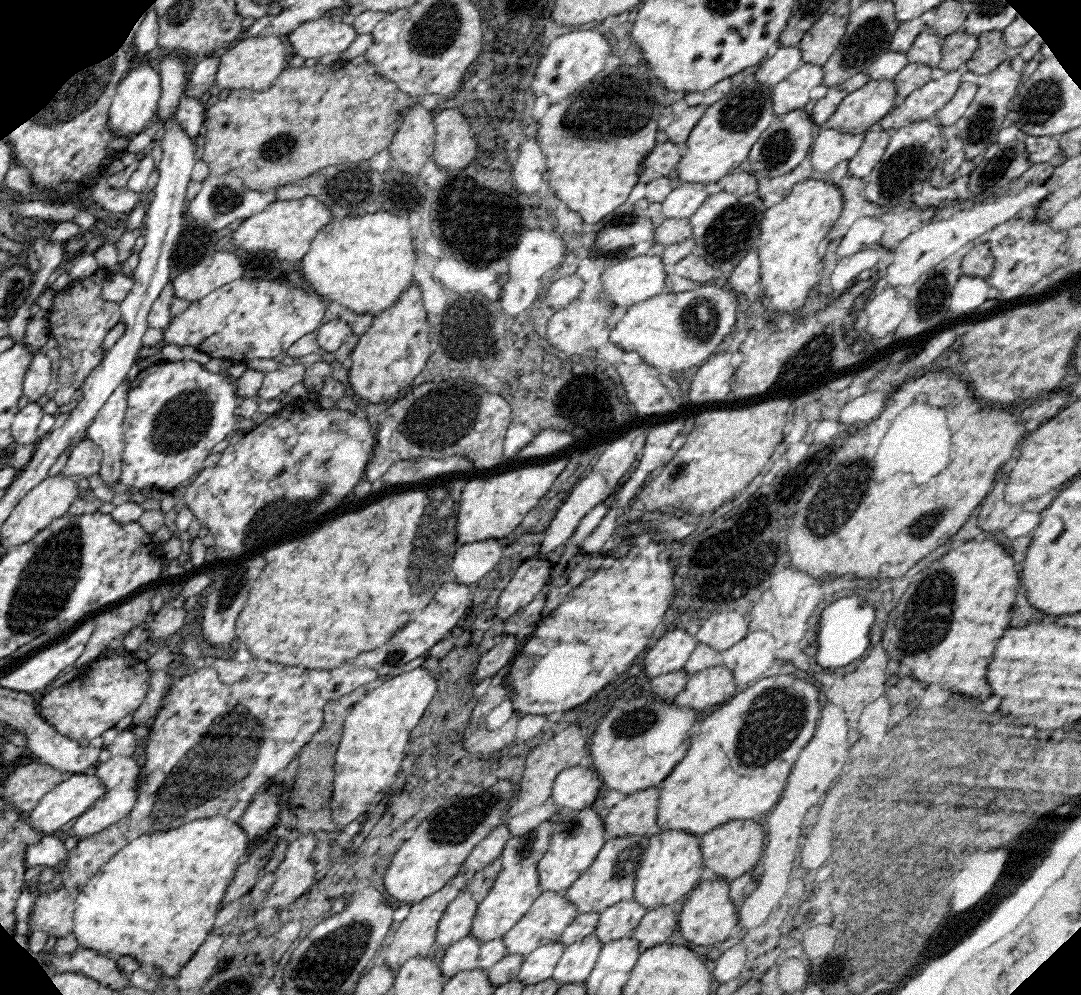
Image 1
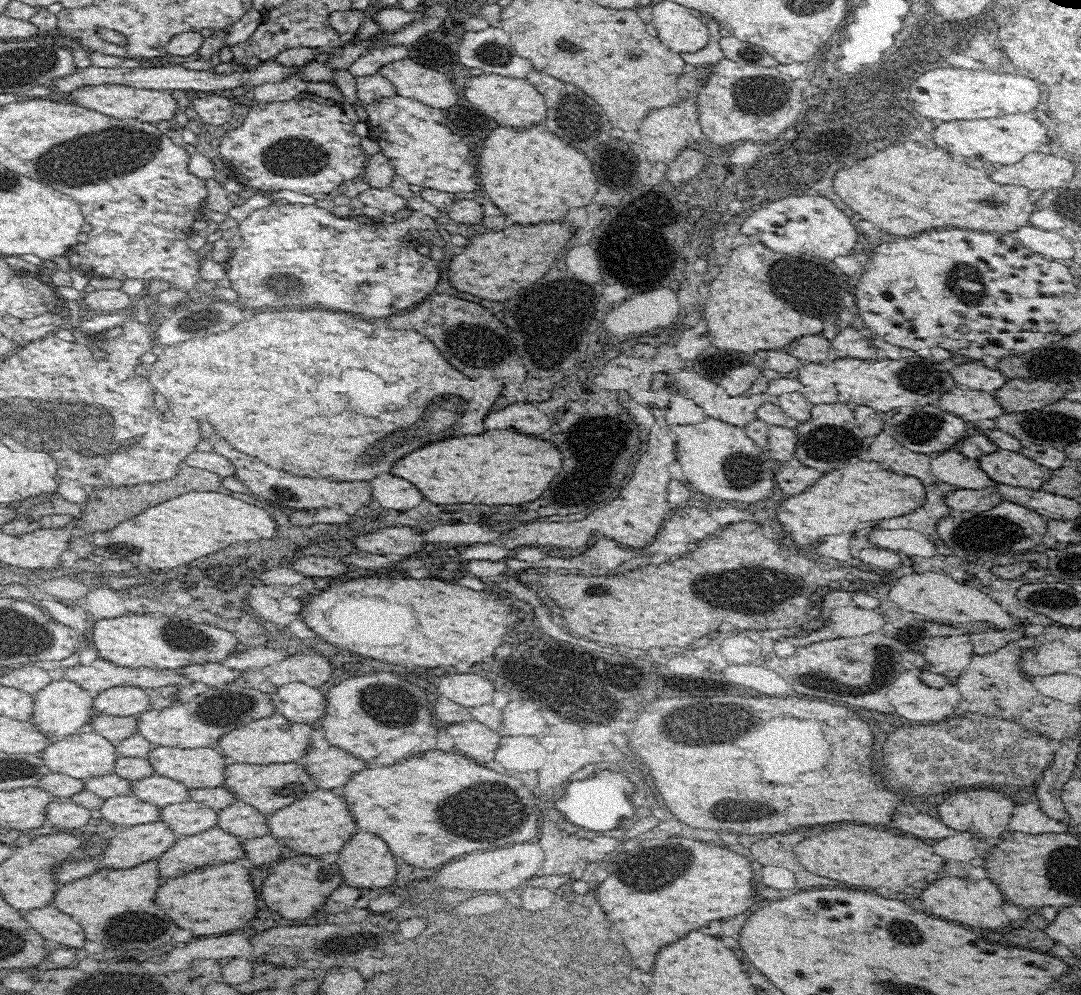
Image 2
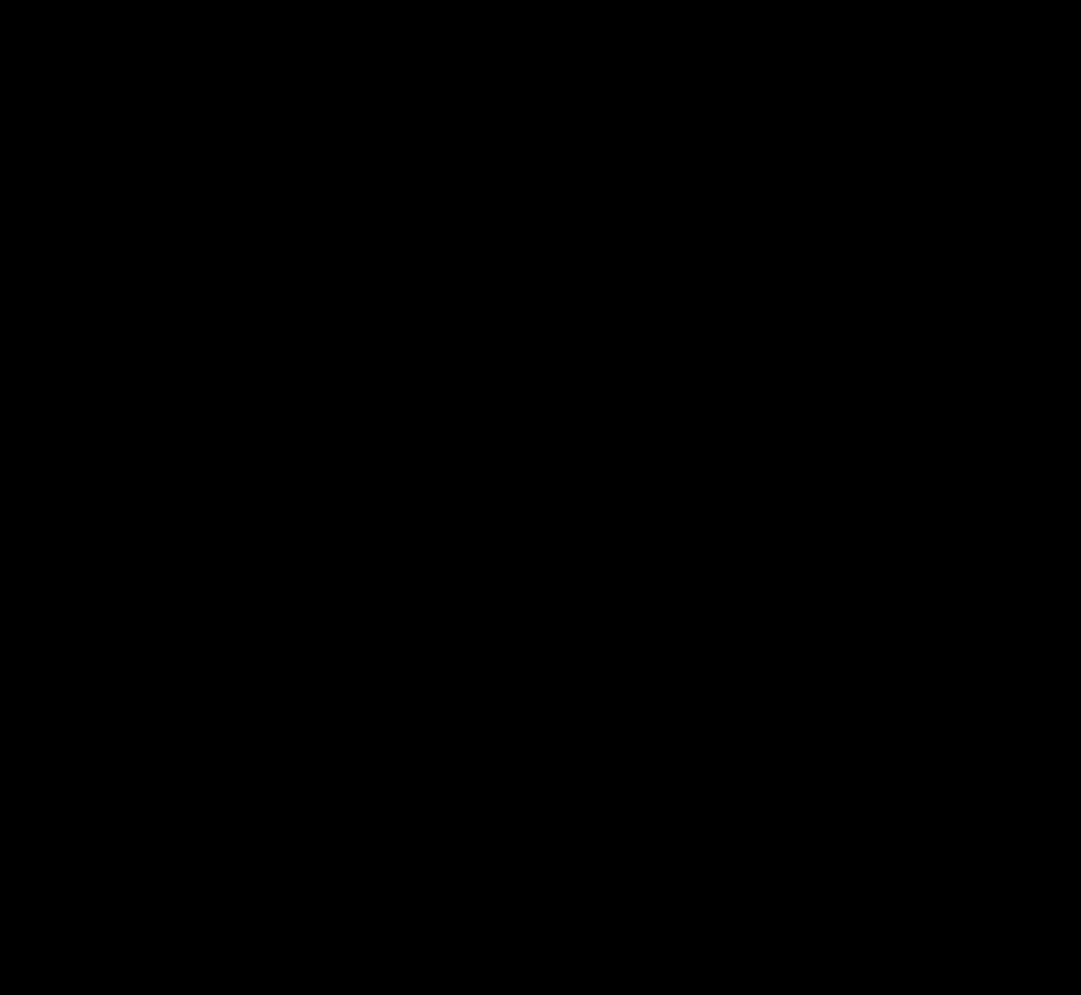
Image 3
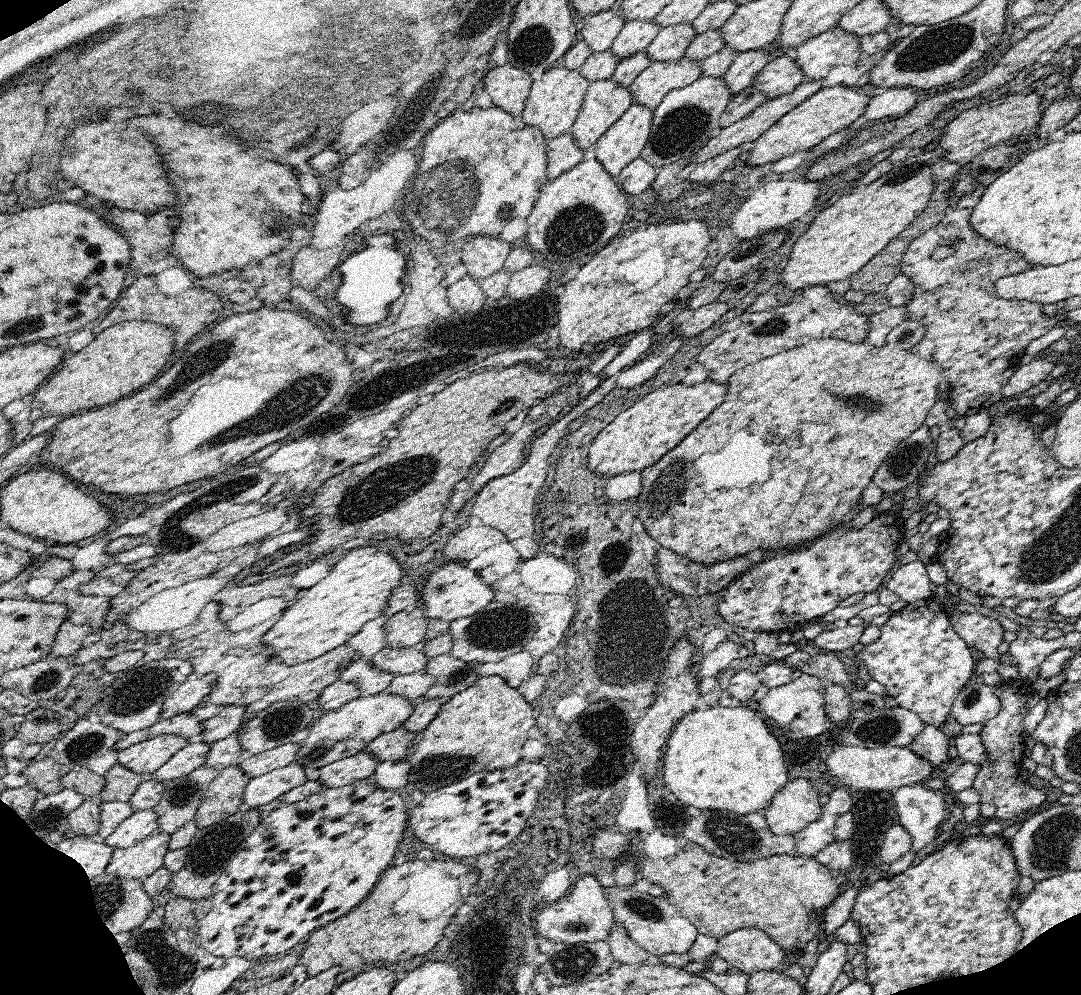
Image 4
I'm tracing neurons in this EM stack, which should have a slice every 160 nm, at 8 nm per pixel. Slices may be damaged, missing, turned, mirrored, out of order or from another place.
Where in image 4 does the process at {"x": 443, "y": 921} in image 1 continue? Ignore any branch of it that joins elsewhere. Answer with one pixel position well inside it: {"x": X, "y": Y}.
{"x": 779, "y": 76}

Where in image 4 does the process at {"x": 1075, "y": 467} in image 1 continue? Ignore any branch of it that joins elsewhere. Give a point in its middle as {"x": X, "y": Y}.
{"x": 128, "y": 355}

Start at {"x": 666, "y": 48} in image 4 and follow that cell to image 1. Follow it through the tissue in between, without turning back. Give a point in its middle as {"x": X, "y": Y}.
{"x": 541, "y": 963}

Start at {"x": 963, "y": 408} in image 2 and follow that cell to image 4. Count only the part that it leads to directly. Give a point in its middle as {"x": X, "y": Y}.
{"x": 262, "y": 762}

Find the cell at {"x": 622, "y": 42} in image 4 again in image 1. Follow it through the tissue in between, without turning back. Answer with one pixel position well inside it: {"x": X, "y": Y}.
{"x": 578, "y": 960}

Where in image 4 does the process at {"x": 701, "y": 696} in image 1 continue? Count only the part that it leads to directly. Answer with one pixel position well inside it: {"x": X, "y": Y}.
{"x": 482, "y": 256}

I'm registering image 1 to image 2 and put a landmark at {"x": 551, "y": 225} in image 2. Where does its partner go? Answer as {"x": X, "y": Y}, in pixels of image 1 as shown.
{"x": 396, "y": 269}

